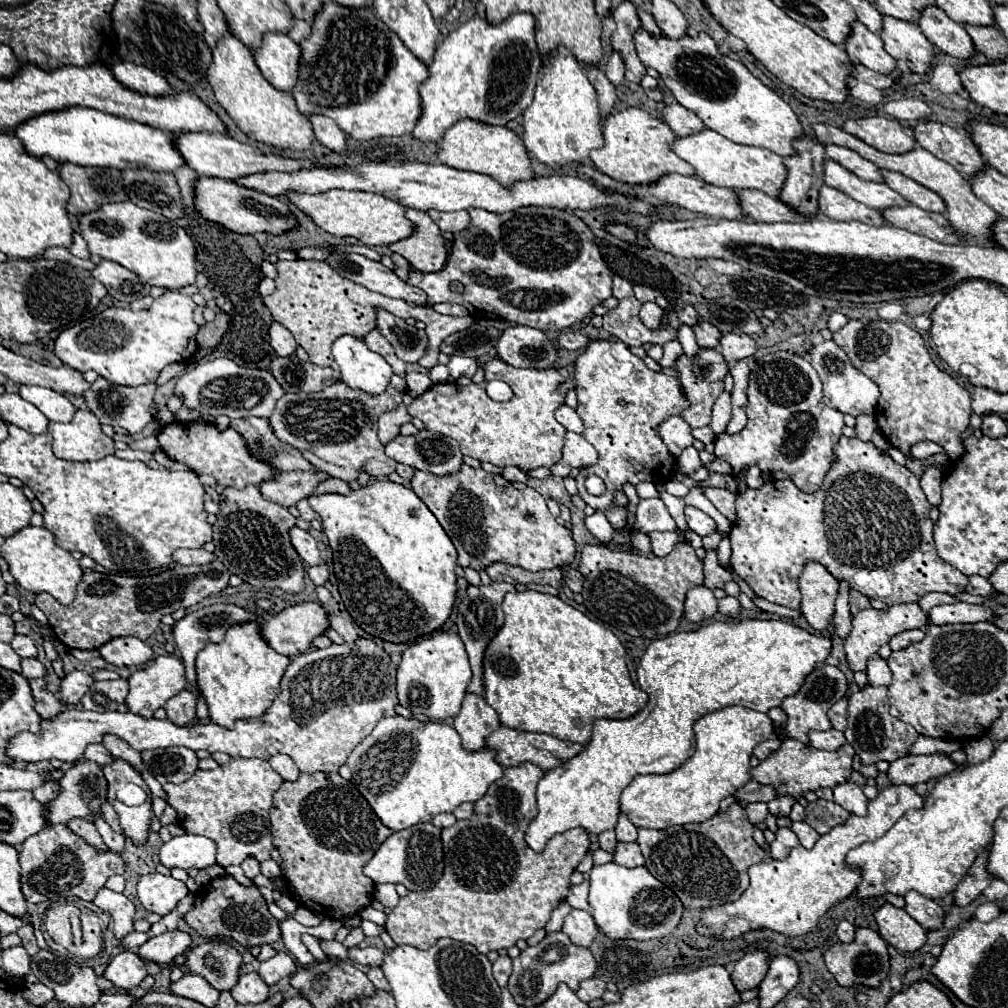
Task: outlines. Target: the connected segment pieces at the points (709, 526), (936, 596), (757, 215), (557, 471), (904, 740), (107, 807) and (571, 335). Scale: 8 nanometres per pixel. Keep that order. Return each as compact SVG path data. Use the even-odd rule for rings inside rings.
M686 506L686 522L688 522L688 528L702 538L710 536L718 530L716 522L708 514L704 514L702 510L698 510L694 506Z
M930 592L930 594L926 594L926 596L918 602L918 606L920 606L924 612L928 612L930 608L934 608L934 606L938 606L938 604L954 604L954 602L956 602L956 598L950 596L950 594Z
M748 190L740 192L740 204L744 204L744 212L748 212L746 218L756 222L800 222L806 220L796 210L788 208L778 198L770 198L764 192Z
M566 432L566 442L562 448L562 458L550 468L554 476L568 476L572 468L582 468L596 464L596 450L580 434Z
M866 686L864 690L856 692L856 694L850 694L850 704L848 704L848 728L844 732L848 744L856 750L858 758L862 764L876 764L880 760L886 760L886 762L894 762L898 758L904 758L908 756L908 750L910 746L916 742L918 738L918 732L894 718L890 712L888 712L888 688L872 688L872 686Z
M104 804L102 806L102 816L104 816L104 820L110 824L110 828L114 830L114 832L118 832L118 834L122 834L122 828L120 828L120 824L118 824L118 816L116 816L116 812L114 812L114 808L112 808L112 804Z
M562 332L560 338L558 338L558 346L566 348L566 350L582 350L590 344L590 340L592 338L578 334L578 332Z

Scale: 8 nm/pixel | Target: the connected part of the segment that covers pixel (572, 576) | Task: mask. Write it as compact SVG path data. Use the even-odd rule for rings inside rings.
M576 568L566 570L564 582L566 582L566 586L568 586L572 592L580 592L580 590L582 590L582 576L580 576L580 572L578 572Z

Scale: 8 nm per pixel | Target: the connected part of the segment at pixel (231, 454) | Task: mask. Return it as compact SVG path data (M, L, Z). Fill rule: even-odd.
M190 422L190 424L168 424L160 436L160 446L162 450L178 462L188 464L192 470L196 470L198 474L210 474L218 480L218 484L222 486L232 486L232 488L244 488L246 484L260 484L272 476L276 476L278 472L268 468L268 464L256 460L246 444L244 438L234 432L232 428L226 428L224 432L218 432L214 424L200 424L200 422Z

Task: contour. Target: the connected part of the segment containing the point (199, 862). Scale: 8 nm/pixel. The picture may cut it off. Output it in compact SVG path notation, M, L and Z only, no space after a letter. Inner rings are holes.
M182 834L160 846L160 862L168 868L206 868L216 864L216 844L206 836Z

